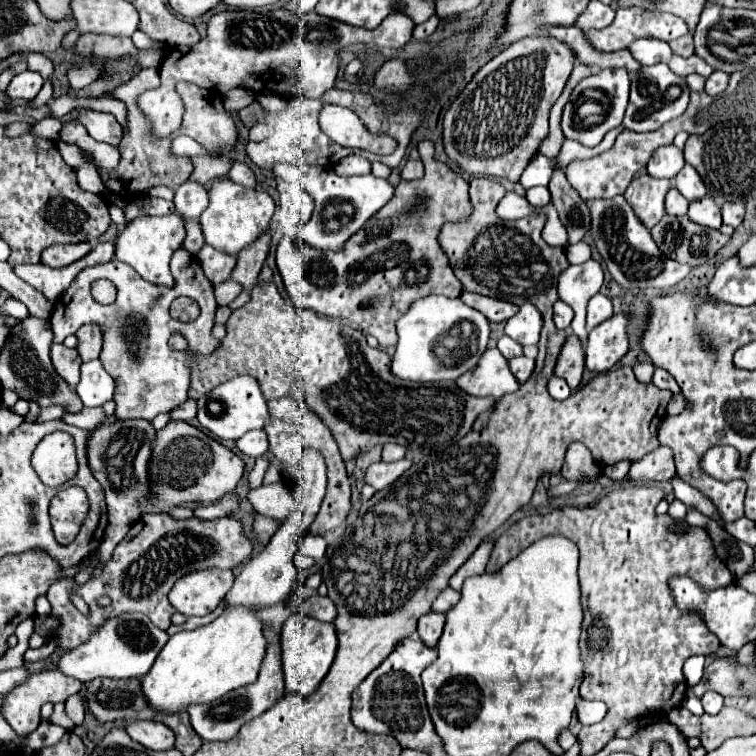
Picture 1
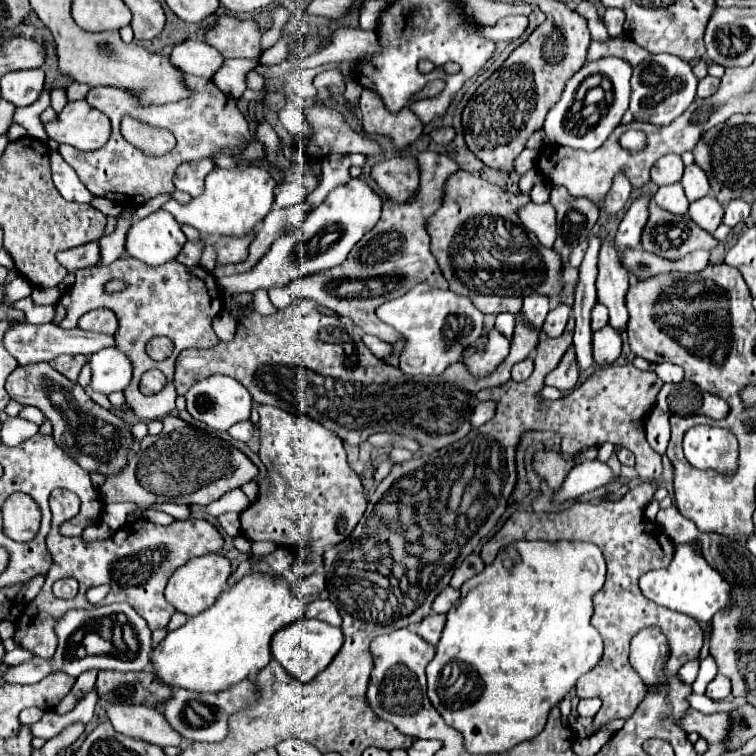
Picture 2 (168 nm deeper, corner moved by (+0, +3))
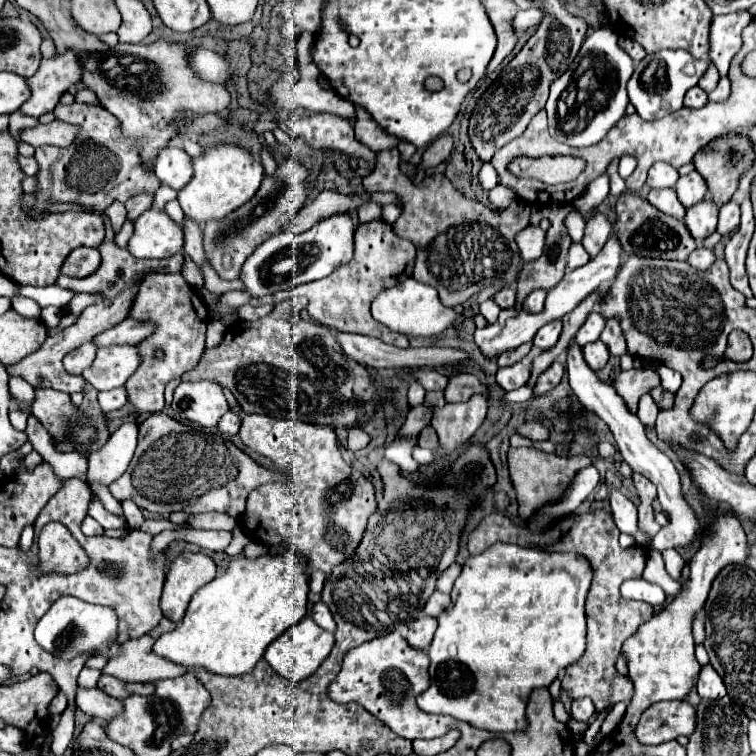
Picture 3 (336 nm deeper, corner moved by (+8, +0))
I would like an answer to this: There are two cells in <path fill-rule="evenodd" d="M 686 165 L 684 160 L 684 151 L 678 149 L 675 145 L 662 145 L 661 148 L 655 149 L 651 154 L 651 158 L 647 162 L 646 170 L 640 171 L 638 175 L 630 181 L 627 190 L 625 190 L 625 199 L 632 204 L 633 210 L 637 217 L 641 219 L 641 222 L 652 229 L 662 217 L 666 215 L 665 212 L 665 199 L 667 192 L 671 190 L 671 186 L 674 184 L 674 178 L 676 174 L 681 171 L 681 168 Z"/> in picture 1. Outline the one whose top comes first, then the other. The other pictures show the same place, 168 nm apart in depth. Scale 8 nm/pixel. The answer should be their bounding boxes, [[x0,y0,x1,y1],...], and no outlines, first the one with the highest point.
[[646,145,686,180],[625,171,674,229]]

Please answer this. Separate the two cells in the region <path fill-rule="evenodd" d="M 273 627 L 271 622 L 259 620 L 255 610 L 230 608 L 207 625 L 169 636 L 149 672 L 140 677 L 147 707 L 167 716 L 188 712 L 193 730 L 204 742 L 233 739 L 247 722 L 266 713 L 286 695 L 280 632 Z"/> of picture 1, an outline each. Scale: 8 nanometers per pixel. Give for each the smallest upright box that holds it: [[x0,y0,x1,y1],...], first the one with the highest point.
[[140,608,267,715],[186,622,285,742]]

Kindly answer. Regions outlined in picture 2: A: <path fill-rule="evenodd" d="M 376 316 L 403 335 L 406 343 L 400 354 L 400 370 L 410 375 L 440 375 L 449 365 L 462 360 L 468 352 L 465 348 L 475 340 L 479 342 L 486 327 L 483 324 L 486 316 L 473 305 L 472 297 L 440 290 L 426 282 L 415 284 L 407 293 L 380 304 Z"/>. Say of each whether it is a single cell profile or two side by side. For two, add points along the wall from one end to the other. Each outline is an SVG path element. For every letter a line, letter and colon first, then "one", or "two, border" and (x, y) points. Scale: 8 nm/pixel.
A: one

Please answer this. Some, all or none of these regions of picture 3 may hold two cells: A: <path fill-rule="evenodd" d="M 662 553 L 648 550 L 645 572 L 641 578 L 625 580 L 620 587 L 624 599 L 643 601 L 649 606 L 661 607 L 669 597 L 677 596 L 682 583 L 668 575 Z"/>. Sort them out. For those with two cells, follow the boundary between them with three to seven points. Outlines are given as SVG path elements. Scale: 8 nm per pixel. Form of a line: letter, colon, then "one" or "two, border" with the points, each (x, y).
A: two, border (642, 578), (654, 582), (666, 595)

